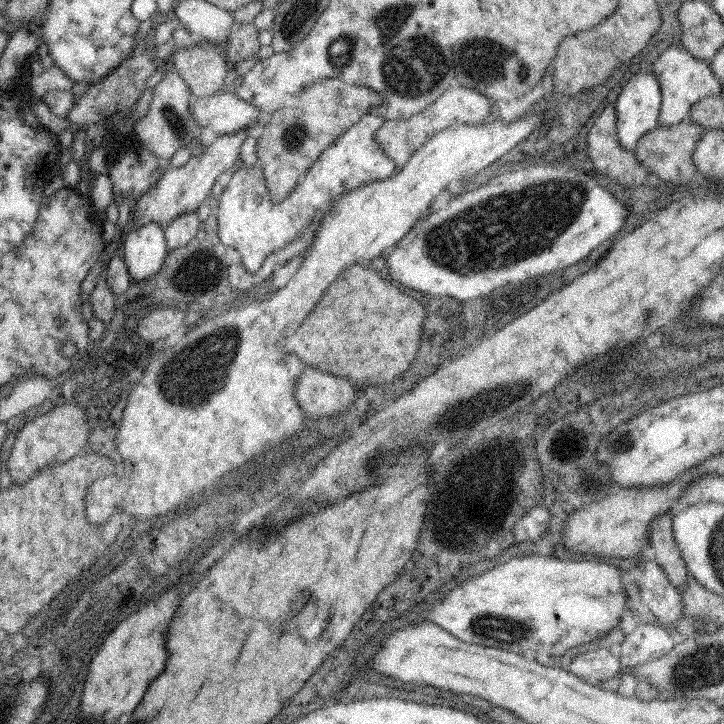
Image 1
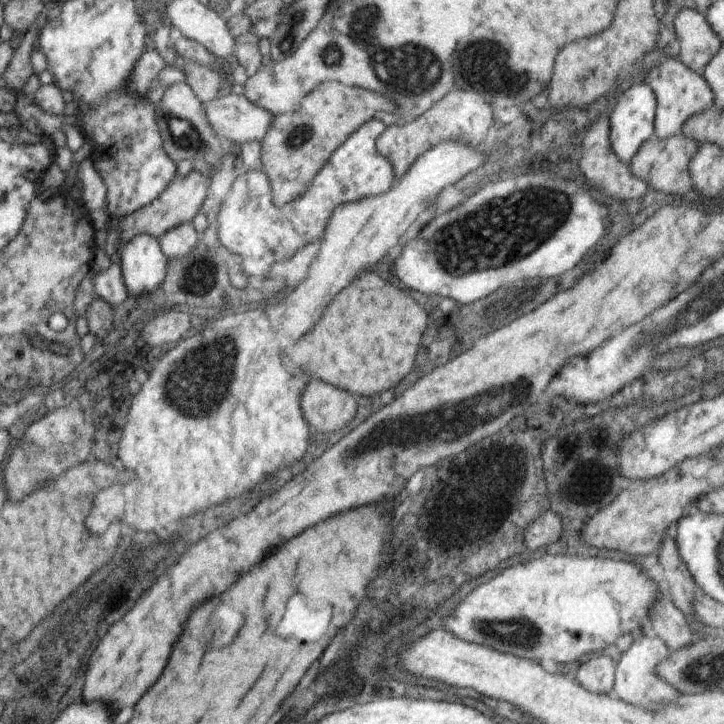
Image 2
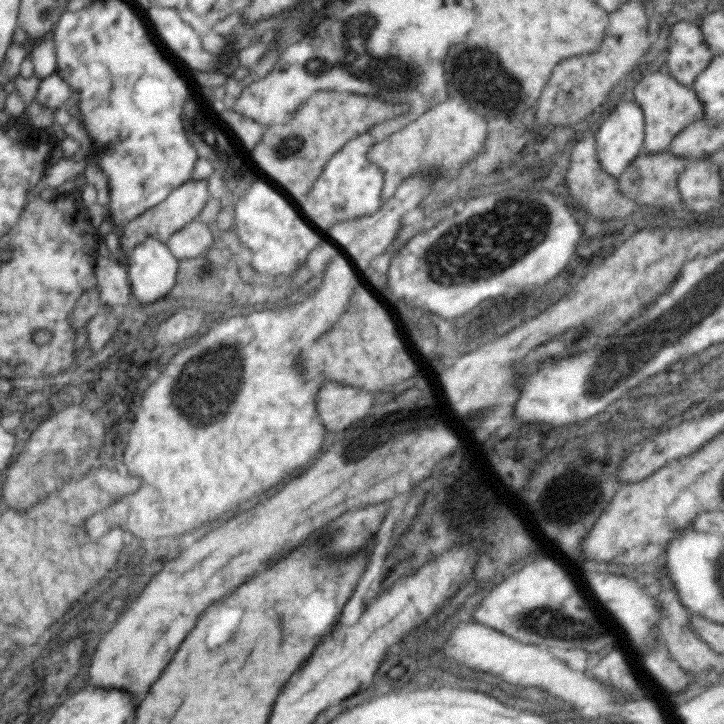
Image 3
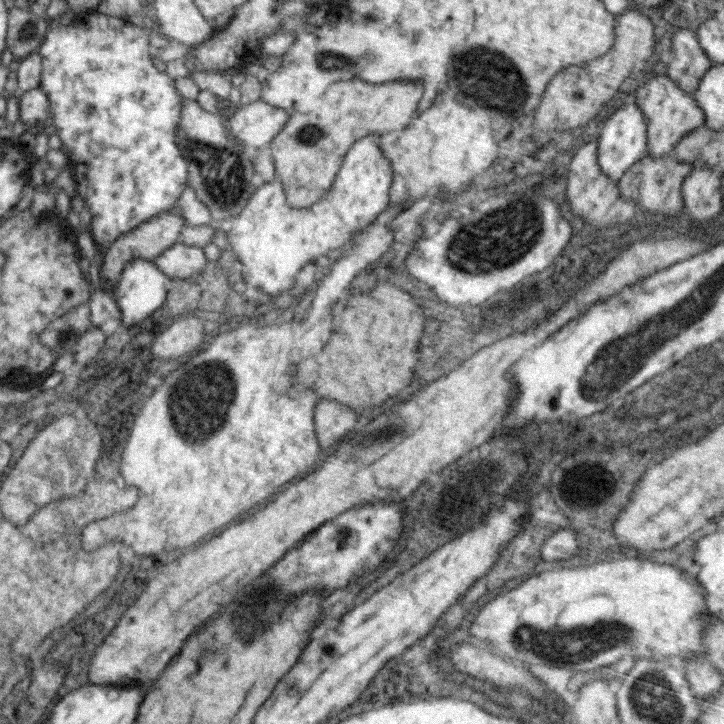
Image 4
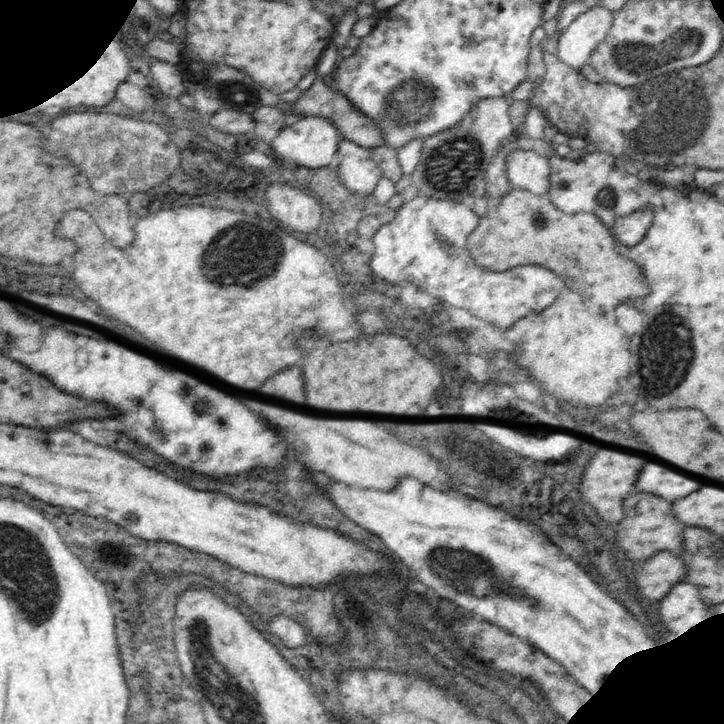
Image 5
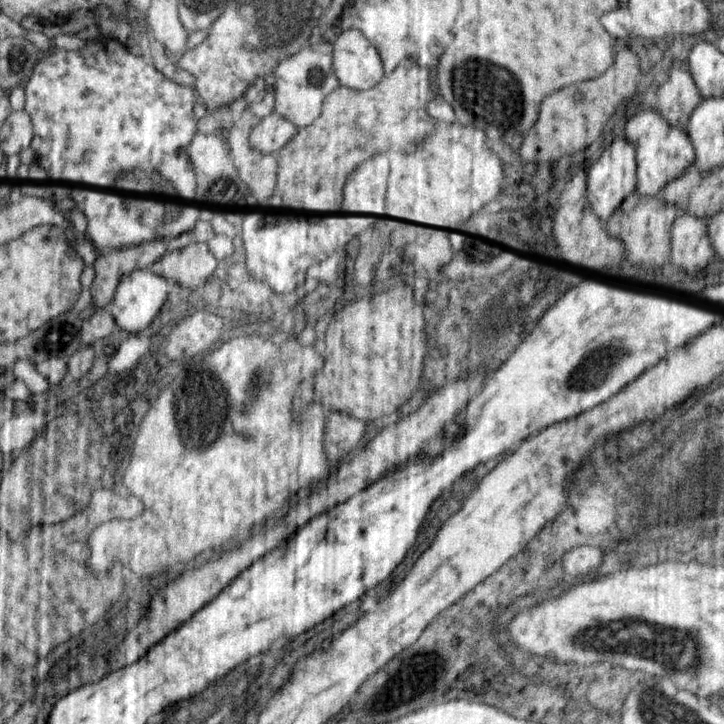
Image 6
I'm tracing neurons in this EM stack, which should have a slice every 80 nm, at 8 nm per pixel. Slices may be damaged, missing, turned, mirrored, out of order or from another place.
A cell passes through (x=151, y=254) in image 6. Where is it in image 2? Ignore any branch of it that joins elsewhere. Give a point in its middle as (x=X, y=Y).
(x=181, y=203)

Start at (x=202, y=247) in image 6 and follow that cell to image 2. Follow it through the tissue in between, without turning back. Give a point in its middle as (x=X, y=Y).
(x=181, y=242)

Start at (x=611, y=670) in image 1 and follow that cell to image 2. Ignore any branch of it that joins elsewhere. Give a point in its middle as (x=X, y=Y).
(x=598, y=676)

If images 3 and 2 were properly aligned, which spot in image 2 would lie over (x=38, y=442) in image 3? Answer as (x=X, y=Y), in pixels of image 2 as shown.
(x=35, y=445)

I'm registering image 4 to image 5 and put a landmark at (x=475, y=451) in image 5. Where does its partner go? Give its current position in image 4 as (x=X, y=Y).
(x=502, y=312)

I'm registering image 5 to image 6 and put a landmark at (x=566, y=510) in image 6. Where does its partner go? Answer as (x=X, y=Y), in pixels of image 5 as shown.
(x=323, y=606)

